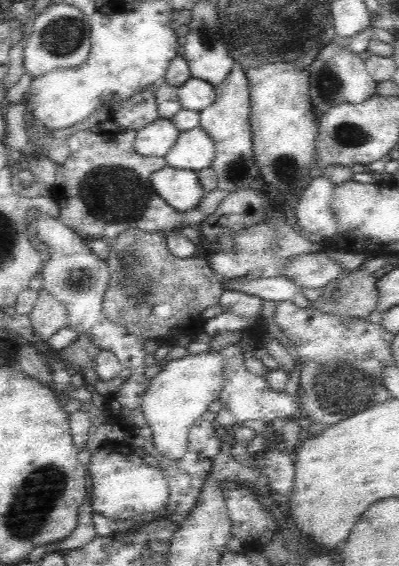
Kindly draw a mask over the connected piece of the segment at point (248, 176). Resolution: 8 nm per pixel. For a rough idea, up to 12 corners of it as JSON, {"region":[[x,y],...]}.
{"region":[[235,62],[199,126],[215,142],[217,188],[259,175],[249,78]]}

